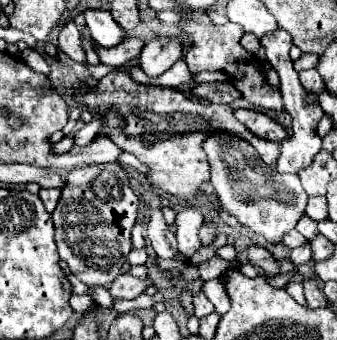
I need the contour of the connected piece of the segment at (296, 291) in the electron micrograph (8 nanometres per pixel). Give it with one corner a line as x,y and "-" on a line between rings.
291,282
291,284
287,284
287,286
285,286
285,290
287,290
287,294
289,294
297,304
305,306
305,296
303,296
303,286
301,286
301,284

